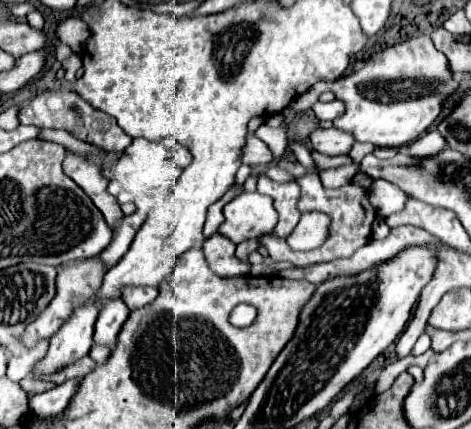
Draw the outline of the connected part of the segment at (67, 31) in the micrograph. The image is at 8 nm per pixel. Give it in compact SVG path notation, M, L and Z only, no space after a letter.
M66 18L58 24L56 36L64 44L68 44L72 48L72 52L80 54L86 46L86 38L90 36L90 32L88 32L88 26L80 18Z

